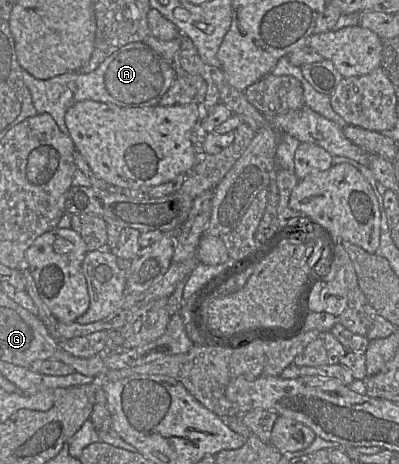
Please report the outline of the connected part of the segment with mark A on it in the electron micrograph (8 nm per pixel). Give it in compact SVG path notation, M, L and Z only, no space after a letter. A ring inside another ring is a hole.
M142 42L129 43L108 56L90 73L68 72L46 80L33 77L22 69L23 82L29 89L38 114L52 116L62 133L69 136L65 124L66 111L75 103L92 100L115 104L123 108L142 108L159 104L168 91L177 72L172 64Z

